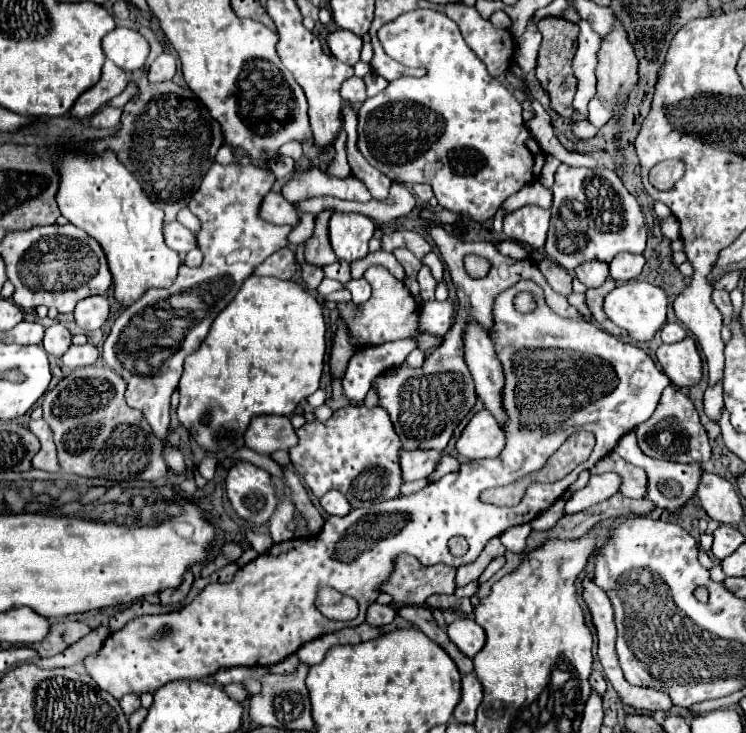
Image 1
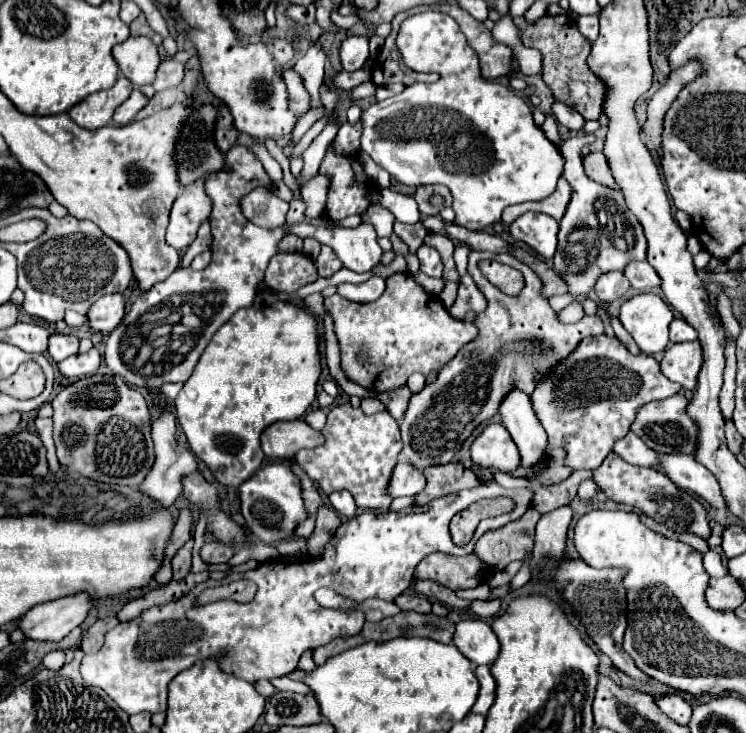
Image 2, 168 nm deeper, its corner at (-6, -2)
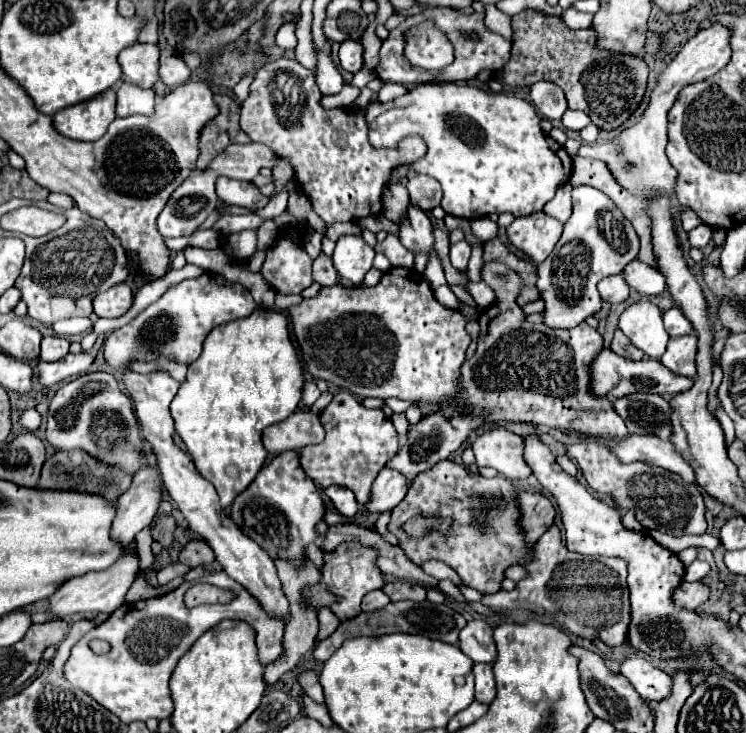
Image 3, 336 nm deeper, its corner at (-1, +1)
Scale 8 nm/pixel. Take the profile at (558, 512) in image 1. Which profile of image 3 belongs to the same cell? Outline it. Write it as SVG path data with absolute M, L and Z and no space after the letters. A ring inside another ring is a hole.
M551 526L535 544L533 560L525 564L529 576L515 588L515 602L511 592L499 590L495 594L483 594L481 604L497 610L523 608L537 614L549 614L565 632L581 638L599 638L609 646L625 642L625 632L631 620L629 588L627 588L627 564L621 558L591 558L569 552L561 542L557 526Z

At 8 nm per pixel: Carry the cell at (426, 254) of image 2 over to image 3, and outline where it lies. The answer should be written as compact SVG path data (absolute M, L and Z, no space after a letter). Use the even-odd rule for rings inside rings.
M415 204L407 206L407 216L399 222L401 244L409 250L415 250L415 270L423 272L427 264L427 250L433 248L433 226L425 210Z

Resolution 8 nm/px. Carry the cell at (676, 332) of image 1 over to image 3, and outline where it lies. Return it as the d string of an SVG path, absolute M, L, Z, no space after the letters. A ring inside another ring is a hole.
M671 308L663 314L663 322L665 322L665 330L667 334L673 336L683 336L683 334L691 334L693 326L691 322L685 318L685 314L679 308Z

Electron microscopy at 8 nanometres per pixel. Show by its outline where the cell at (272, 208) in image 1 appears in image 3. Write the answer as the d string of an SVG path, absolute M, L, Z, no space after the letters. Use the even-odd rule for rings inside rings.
M217 178L217 196L225 204L233 206L245 206L253 212L263 208L267 204L267 196L263 196L251 182L241 182L241 180L231 180L231 178Z

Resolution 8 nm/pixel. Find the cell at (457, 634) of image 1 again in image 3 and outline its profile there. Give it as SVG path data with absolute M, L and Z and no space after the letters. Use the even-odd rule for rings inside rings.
M471 620L459 634L459 648L473 660L473 662L495 662L495 642L493 630L485 620Z

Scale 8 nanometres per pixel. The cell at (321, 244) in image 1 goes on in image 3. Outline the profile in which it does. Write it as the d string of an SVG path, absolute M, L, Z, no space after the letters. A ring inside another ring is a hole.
M321 254L313 262L313 280L317 284L321 284L321 286L333 286L333 284L337 284L339 276L337 276L337 270L335 270L335 266L333 266L333 262L331 262L329 256Z

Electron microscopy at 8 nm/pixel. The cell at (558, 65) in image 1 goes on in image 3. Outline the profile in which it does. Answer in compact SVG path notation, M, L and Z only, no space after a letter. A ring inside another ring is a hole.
M521 10L519 14L515 14L511 18L511 28L513 28L513 42L511 42L513 48L511 48L511 58L503 68L501 76L503 84L509 84L513 88L525 88L539 80L551 80L563 88L569 108L583 110L587 116L591 116L591 122L595 126L599 126L601 130L609 128L609 132L625 124L641 104L649 78L649 66L643 60L643 56L617 56L615 52L605 52L597 48L597 32L593 28L571 30L563 24L559 16L549 16L537 10Z

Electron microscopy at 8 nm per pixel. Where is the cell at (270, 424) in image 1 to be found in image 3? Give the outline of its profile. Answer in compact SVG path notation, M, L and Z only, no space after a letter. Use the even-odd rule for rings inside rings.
M293 412L287 420L263 430L263 444L271 456L287 450L297 450L309 444L319 444L325 438L325 430L319 416L313 412Z

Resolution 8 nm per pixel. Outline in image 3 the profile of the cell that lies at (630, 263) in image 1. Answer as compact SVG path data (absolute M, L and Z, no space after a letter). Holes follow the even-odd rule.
M633 260L623 270L625 282L645 296L659 296L665 290L665 276L659 270L643 264L641 260Z

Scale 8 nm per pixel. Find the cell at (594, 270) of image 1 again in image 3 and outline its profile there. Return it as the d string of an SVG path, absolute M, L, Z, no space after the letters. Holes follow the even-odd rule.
M621 274L609 276L609 278L601 280L597 288L599 288L601 298L603 298L605 302L611 302L611 304L615 304L615 302L625 302L625 300L629 298L629 286L627 286L627 282L623 280Z

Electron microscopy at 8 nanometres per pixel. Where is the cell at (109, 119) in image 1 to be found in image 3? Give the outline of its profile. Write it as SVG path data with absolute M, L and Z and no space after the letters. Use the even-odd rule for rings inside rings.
M123 82L117 90L117 116L147 114L151 116L155 108L155 92L139 88L135 84Z

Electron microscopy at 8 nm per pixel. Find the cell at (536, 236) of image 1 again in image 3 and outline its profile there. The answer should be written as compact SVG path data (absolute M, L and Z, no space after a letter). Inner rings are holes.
M535 212L533 216L517 218L507 228L509 242L525 252L533 262L543 262L555 248L559 236L563 232L563 224L545 212Z

